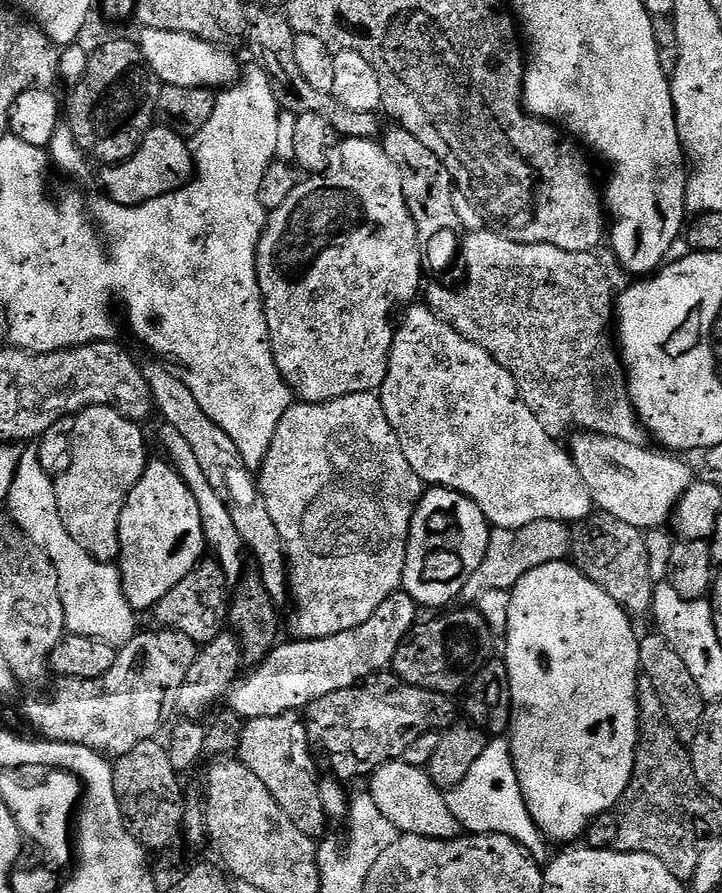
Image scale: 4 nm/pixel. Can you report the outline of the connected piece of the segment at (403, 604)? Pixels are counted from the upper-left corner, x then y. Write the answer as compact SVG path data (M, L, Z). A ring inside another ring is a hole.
M397 590L393 596L386 598L386 602L382 602L382 606L378 606L378 610L374 610L374 614L370 614L370 618L366 618L366 622L362 622L362 626L354 630L321 640L296 638L293 644L277 643L263 663L249 671L252 673L248 677L245 675L233 684L226 704L241 716L241 721L247 722L280 716L283 712L300 712L326 694L352 688L391 665L398 646L402 646L408 631L418 623L416 612L418 605L407 592Z

